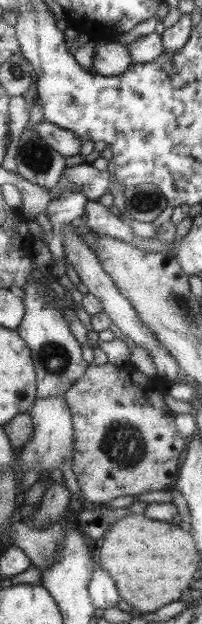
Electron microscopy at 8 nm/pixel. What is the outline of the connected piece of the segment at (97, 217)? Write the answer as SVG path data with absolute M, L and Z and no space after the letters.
M87 200L82 220L95 233L107 234L108 237L114 237L126 243L131 243L132 236L136 236L125 222L108 212L108 208L96 200Z

